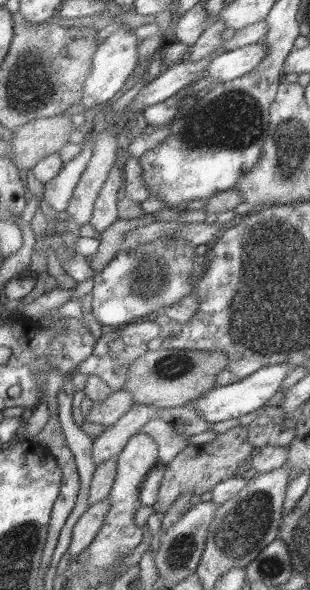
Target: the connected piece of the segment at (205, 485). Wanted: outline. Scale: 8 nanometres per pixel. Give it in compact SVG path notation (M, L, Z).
M235 426L227 429L225 433L218 434L213 441L200 446L187 445L178 455L165 464L165 470L161 484L157 491L157 499L151 507L153 513L162 515L173 503L177 495L191 493L193 496L211 491L215 484L220 483L231 476L239 475L249 463L249 458L255 452L255 448L247 443L247 427Z

